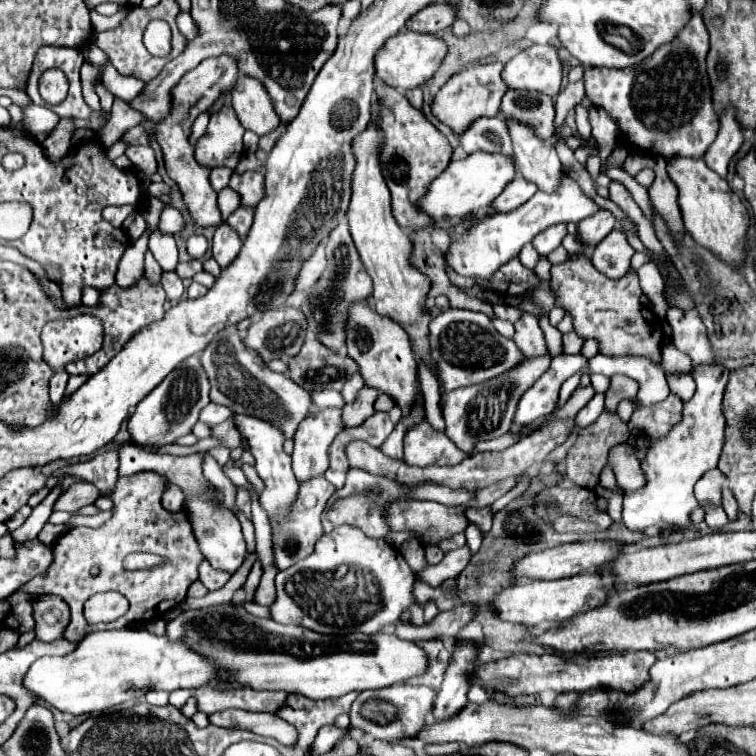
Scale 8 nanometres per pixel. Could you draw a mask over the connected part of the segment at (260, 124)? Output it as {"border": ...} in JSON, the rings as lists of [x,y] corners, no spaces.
{"border":[[[239,76],[231,92],[231,106],[237,112],[241,124],[259,136],[275,130],[281,122],[267,88],[263,82],[251,76]]]}

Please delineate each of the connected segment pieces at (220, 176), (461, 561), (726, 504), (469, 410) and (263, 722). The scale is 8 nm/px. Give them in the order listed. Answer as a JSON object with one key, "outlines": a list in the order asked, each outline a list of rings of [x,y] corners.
{"outlines":[[[[213,168],[213,172],[211,172],[211,184],[217,192],[227,188],[229,178],[231,178],[231,168]]],[[[459,548],[445,554],[445,558],[435,564],[435,566],[425,566],[421,570],[421,574],[425,574],[425,578],[457,578],[461,574],[461,570],[469,564],[469,548]]],[[[723,488],[723,492],[721,492],[721,506],[723,506],[723,510],[727,512],[727,516],[729,516],[729,520],[735,520],[737,518],[737,502],[735,502],[735,498],[733,498],[733,494],[727,490],[727,488]]],[[[551,356],[527,358],[523,366],[511,370],[511,374],[503,374],[503,378],[493,378],[491,382],[483,382],[483,386],[467,386],[459,390],[451,390],[445,394],[443,418],[445,418],[445,436],[455,442],[455,446],[467,456],[475,452],[475,444],[481,440],[491,440],[507,434],[511,430],[511,422],[515,416],[515,406],[523,392],[527,392],[541,374],[549,368]]],[[[223,710],[215,712],[209,716],[209,722],[215,726],[225,726],[225,728],[245,728],[251,730],[259,736],[271,736],[279,740],[281,744],[293,746],[295,744],[295,728],[281,718],[275,718],[269,712],[247,712],[247,710]]]]}

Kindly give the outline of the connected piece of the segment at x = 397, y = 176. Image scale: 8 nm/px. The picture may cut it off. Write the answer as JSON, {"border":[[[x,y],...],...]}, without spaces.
{"border":[[[377,84],[377,104],[373,106],[373,118],[381,118],[381,128],[385,134],[385,146],[381,150],[381,168],[391,190],[391,208],[393,218],[401,228],[409,230],[431,230],[433,220],[423,214],[415,202],[419,202],[429,184],[447,168],[453,158],[453,148],[447,138],[423,116],[421,110],[409,106],[407,98],[399,94],[395,88]]]}

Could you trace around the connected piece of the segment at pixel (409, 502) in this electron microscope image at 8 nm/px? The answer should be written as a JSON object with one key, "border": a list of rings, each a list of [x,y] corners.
{"border":[[[401,498],[391,502],[387,508],[387,524],[391,530],[411,530],[417,536],[423,538],[425,544],[437,544],[445,538],[451,538],[459,532],[465,532],[469,526],[469,520],[465,516],[465,510],[461,506],[445,506],[431,500],[415,500],[415,498]]]}

